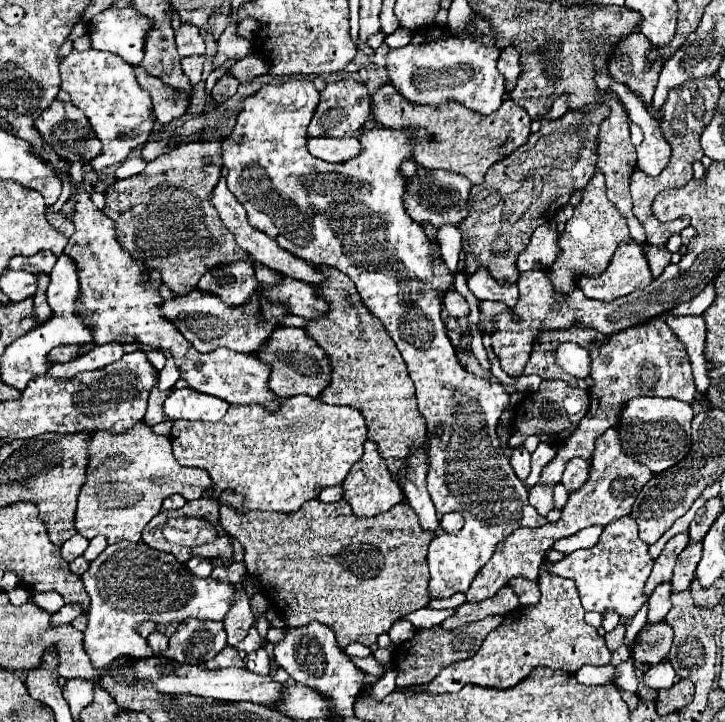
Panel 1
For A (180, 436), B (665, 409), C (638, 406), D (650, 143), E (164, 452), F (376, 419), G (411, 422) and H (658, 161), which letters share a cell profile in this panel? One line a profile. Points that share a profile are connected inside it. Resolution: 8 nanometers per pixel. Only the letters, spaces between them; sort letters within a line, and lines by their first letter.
A
B C
D H
E
F G

